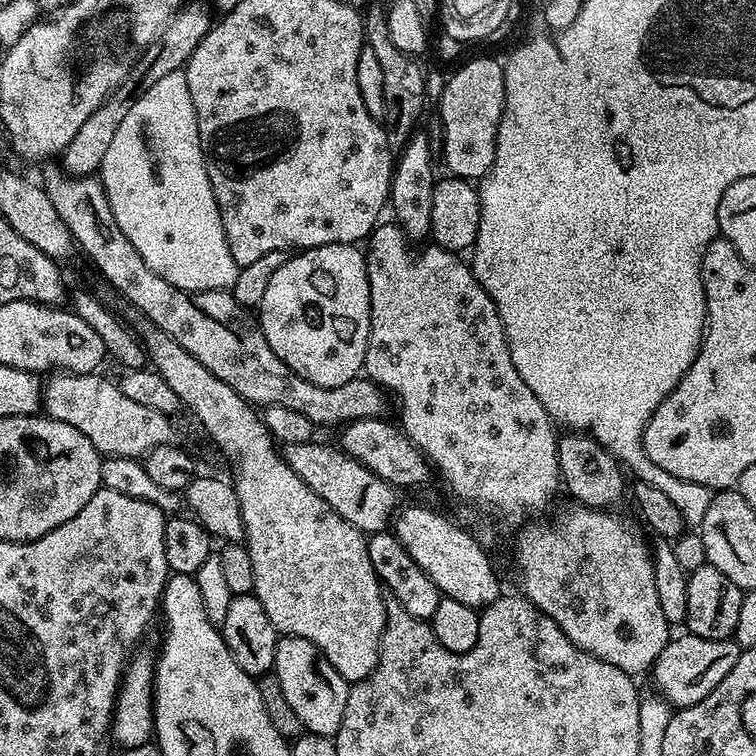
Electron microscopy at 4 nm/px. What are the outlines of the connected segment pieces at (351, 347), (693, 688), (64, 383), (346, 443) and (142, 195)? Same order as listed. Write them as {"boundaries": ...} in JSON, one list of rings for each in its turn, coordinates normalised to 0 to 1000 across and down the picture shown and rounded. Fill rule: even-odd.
{"boundaries":[[[[433,323],[419,328],[405,328],[382,337],[377,349],[364,358],[361,368],[353,374],[352,389],[348,389],[341,403],[341,427],[347,442],[352,442],[352,452],[357,458],[357,463],[362,463],[362,468],[368,468],[368,474],[373,474],[376,483],[389,495],[405,500],[405,505],[415,505],[415,511],[431,511],[433,513],[452,511],[478,496],[484,474],[487,444],[492,439],[489,431],[489,373],[484,362],[485,351],[483,335],[472,324]]],[[[914,839],[903,840],[896,847],[894,843],[885,845],[860,885],[860,896],[868,903],[866,914],[894,939],[929,929],[929,923],[934,923],[934,918],[939,918],[939,913],[944,913],[944,907],[950,907],[950,902],[960,897],[960,892],[966,892],[966,885],[971,876],[976,876],[981,861],[968,844],[946,847],[923,844]]],[[[79,492],[65,496],[56,513],[56,540],[70,556],[87,558],[98,563],[98,569],[114,574],[127,597],[139,604],[189,606],[229,581],[229,557],[224,550],[167,526],[157,507],[148,504],[147,508],[132,495]]],[[[484,553],[483,556],[467,556],[464,561],[454,562],[447,583],[448,591],[460,603],[467,603],[479,616],[484,616],[500,632],[505,632],[520,646],[550,646],[561,640],[566,634],[573,634],[574,620],[566,607],[557,601],[542,585],[534,567],[522,560],[512,561],[508,553]]],[[[242,93],[226,95],[218,98],[216,103],[209,103],[209,108],[204,108],[204,114],[198,114],[198,119],[188,123],[172,140],[167,156],[156,165],[156,172],[151,176],[149,185],[146,187],[146,193],[140,198],[140,209],[135,209],[130,237],[140,251],[140,262],[146,267],[151,294],[156,294],[161,310],[167,310],[167,315],[172,315],[172,325],[177,325],[177,331],[183,331],[188,347],[193,347],[193,352],[198,352],[198,357],[204,357],[204,362],[209,362],[220,373],[225,373],[247,386],[271,386],[272,384],[295,386],[306,384],[311,378],[317,354],[310,347],[310,341],[304,336],[304,325],[299,320],[299,304],[294,299],[294,283],[288,278],[288,267],[283,262],[275,217],[270,213],[270,194],[265,190],[262,156],[257,151],[257,135],[251,135],[251,114],[246,114],[246,98]]]]}

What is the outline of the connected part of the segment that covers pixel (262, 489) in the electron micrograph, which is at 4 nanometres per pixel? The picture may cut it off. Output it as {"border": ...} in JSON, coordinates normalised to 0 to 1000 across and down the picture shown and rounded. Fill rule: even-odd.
{"border":[[[187,422],[184,427],[183,439],[200,485],[220,500],[225,516],[235,521],[239,536],[259,549],[261,558],[296,597],[312,623],[310,644],[320,669],[323,714],[331,743],[336,743],[333,783],[341,796],[347,796],[347,807],[352,807],[357,823],[362,823],[366,837],[415,849],[455,899],[470,902],[484,897],[500,876],[503,845],[508,837],[508,783],[495,749],[489,749],[487,709],[463,696],[458,685],[426,664],[426,659],[421,659],[421,653],[415,653],[415,648],[389,627],[386,618],[376,610],[366,583],[356,574],[348,549],[335,536],[299,511],[294,500],[283,500],[283,495],[278,495],[257,468],[241,463],[225,442],[209,437],[197,423]]]}

